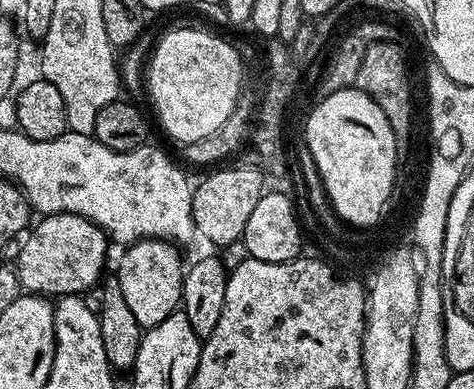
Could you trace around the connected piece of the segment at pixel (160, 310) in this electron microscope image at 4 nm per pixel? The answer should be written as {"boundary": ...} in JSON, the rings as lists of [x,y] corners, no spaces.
{"boundary":[[[149,239],[135,242],[123,252],[118,270],[122,295],[140,326],[145,330],[153,329],[162,319],[177,312],[180,305],[182,274],[186,268],[185,262],[180,262],[181,250],[171,241]]]}

